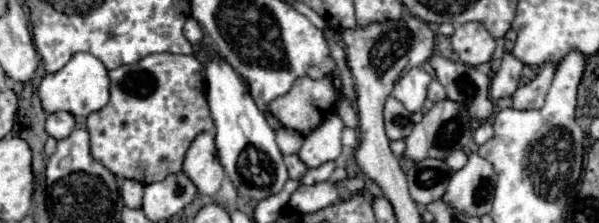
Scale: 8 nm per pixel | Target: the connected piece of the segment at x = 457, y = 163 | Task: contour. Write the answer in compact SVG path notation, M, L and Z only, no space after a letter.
M456 150L456 152L452 152L452 156L448 156L446 164L452 168L452 172L456 172L456 170L460 170L466 164L466 160L468 160L466 152L464 150Z

